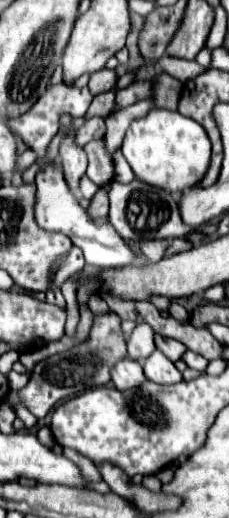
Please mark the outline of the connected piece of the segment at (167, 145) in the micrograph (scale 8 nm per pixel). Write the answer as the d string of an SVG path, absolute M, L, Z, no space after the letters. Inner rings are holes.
M154 107L146 117L132 121L122 143L122 153L140 181L170 193L182 193L184 189L200 183L208 171L210 139L196 121L180 115L178 111Z

